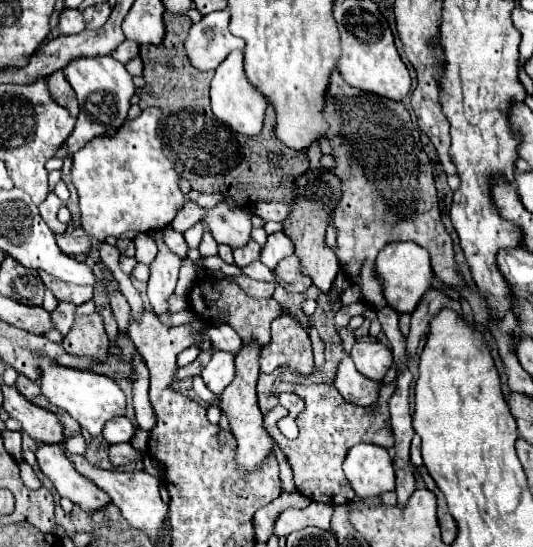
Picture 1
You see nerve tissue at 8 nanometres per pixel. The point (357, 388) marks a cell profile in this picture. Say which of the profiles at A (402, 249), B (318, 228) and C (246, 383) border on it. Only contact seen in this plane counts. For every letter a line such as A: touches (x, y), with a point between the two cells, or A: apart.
A: apart
B: apart
C: apart

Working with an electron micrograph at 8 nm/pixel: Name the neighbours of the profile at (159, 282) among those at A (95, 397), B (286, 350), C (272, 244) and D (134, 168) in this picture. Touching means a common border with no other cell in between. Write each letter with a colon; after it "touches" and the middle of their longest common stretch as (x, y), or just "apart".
A: apart
B: apart
C: apart
D: touches (159, 229)

